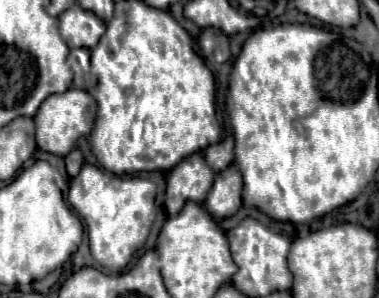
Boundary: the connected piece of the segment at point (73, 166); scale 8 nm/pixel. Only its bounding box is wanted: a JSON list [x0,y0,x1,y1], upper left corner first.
[64,148,84,176]

